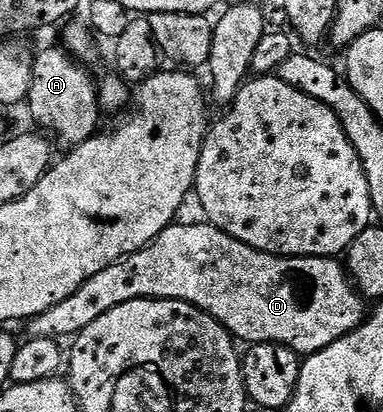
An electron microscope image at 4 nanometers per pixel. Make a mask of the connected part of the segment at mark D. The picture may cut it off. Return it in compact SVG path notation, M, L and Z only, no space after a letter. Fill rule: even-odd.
M208 221L182 222L165 227L147 247L141 247L136 254L111 263L80 285L72 297L29 320L29 334L55 340L60 335L74 337L92 325L96 317L108 313L108 309L116 309L116 305L124 305L133 299L175 299L199 307L216 322L224 324L235 340L243 344L279 343L305 357L332 345L332 341L340 341L340 337L349 335L366 320L367 300L358 294L345 266L337 258L270 255L267 251L257 251L236 241L236 237L224 233Z

